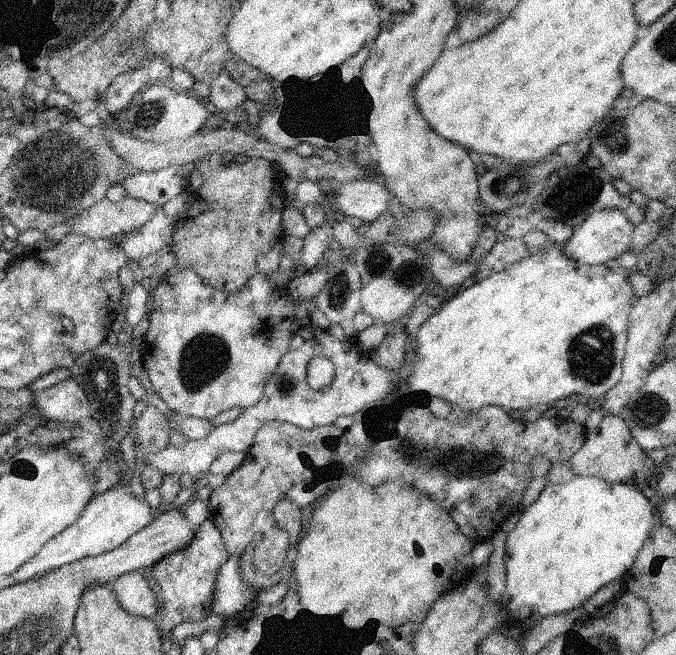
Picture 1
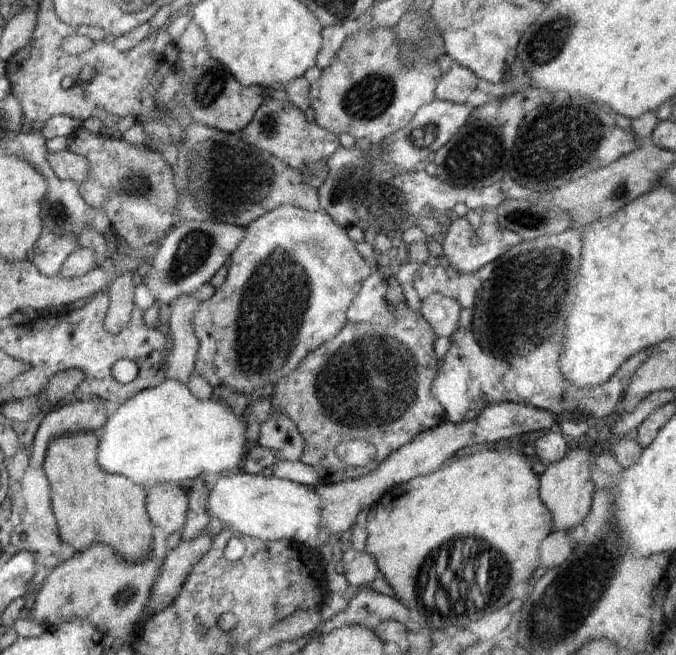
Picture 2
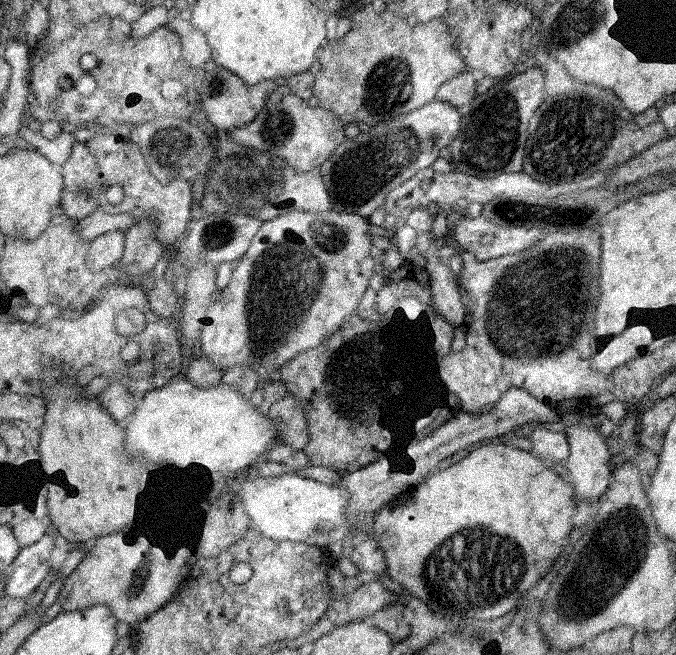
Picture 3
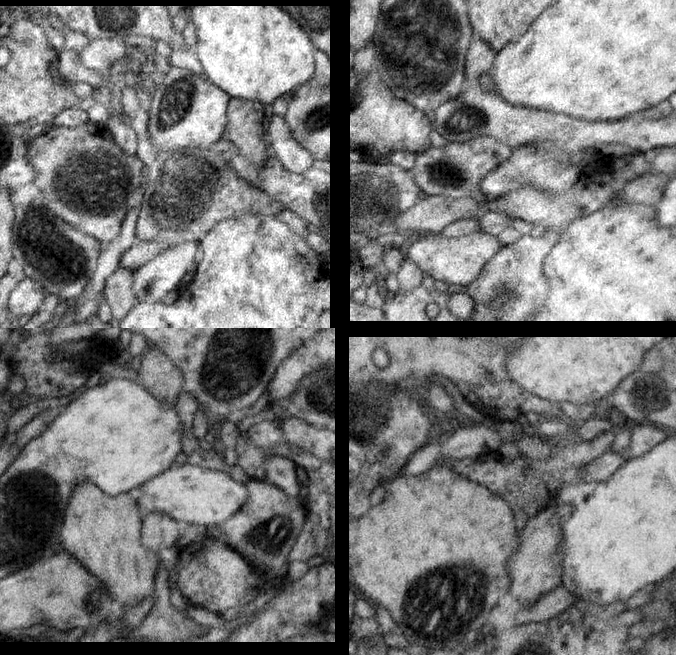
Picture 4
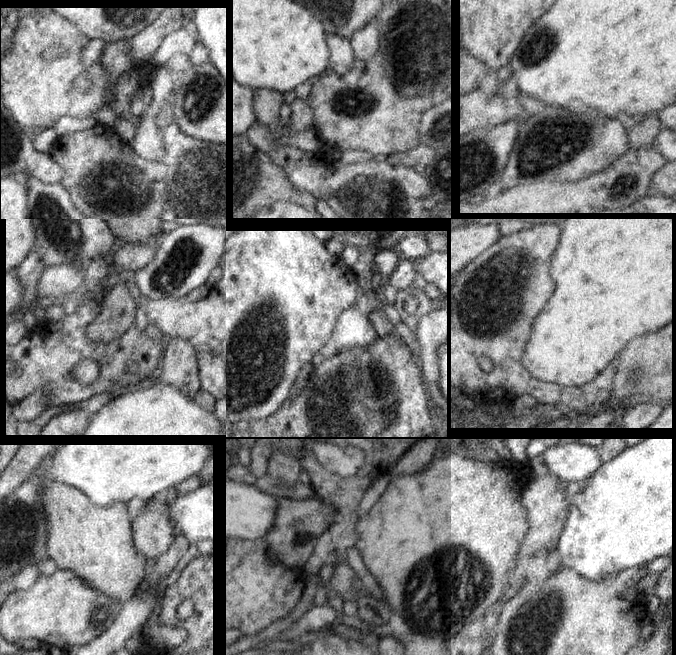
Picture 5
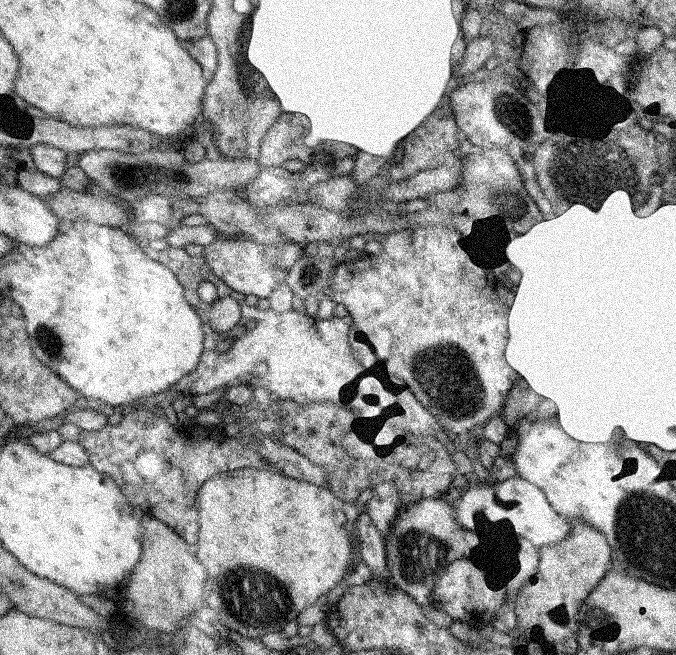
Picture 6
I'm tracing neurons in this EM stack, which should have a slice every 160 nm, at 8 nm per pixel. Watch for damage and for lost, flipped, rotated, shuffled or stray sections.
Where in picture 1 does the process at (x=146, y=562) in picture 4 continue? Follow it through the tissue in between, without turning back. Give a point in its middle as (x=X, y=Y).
(x=122, y=649)

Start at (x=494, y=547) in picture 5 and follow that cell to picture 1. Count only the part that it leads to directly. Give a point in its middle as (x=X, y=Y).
(x=380, y=555)

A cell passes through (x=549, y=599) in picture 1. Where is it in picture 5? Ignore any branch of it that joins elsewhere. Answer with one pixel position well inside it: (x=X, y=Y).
(x=654, y=496)

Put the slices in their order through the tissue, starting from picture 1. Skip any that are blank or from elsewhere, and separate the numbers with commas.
1, 6, 4, 5, 2, 3

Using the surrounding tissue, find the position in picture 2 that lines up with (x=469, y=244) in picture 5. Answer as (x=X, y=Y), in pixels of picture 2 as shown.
(x=474, y=253)

